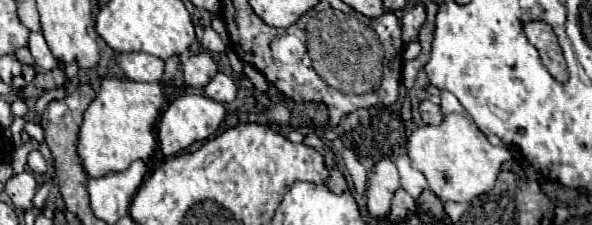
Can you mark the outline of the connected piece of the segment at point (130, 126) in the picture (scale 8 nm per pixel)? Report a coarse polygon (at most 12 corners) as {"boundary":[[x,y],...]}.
{"boundary":[[104,79],[84,113],[88,177],[156,147],[160,83]]}

